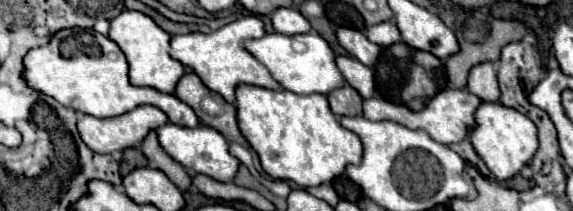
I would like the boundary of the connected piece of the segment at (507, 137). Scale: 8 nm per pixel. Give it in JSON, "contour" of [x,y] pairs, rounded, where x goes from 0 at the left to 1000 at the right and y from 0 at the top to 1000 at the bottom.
{"contour":[[[839,488],[829,536],[832,602],[822,621],[822,678],[829,725],[846,763],[853,810],[871,848],[892,848],[913,782],[927,763],[937,716],[937,602],[934,583],[895,507],[874,488]]]}

